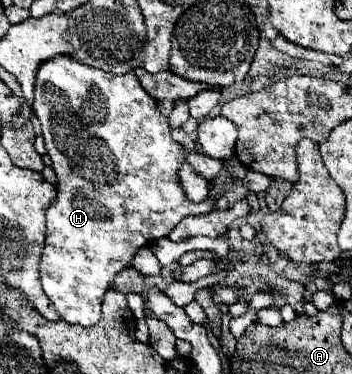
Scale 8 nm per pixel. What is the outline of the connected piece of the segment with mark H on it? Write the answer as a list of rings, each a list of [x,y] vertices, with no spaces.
[[[55,56],[47,62],[41,64],[39,72],[37,72],[37,82],[35,82],[35,102],[33,102],[33,112],[37,114],[41,126],[43,126],[43,140],[45,140],[45,148],[47,154],[53,162],[53,170],[57,176],[57,196],[51,202],[51,206],[47,208],[47,232],[45,232],[45,246],[43,246],[43,254],[41,254],[41,264],[39,264],[39,282],[43,286],[43,292],[47,294],[47,298],[51,300],[51,304],[55,306],[57,314],[61,320],[69,322],[69,324],[79,324],[79,326],[95,326],[101,318],[101,300],[103,294],[109,290],[115,274],[119,274],[121,270],[125,270],[127,266],[133,264],[133,256],[147,246],[147,242],[159,240],[163,236],[167,236],[185,216],[189,214],[207,214],[213,210],[215,206],[215,198],[207,198],[203,202],[191,202],[181,184],[179,184],[179,168],[185,162],[185,150],[171,138],[171,130],[167,124],[167,118],[157,110],[157,102],[151,100],[151,96],[141,88],[137,76],[133,72],[123,74],[123,76],[115,76],[115,74],[107,74],[103,70],[85,66],[69,56]]]

